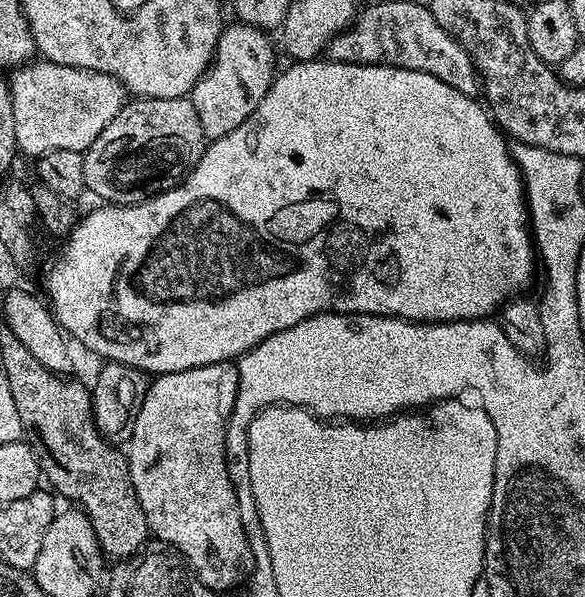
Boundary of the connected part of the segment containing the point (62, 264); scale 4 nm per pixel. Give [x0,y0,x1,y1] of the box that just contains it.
[48,58,538,374]

